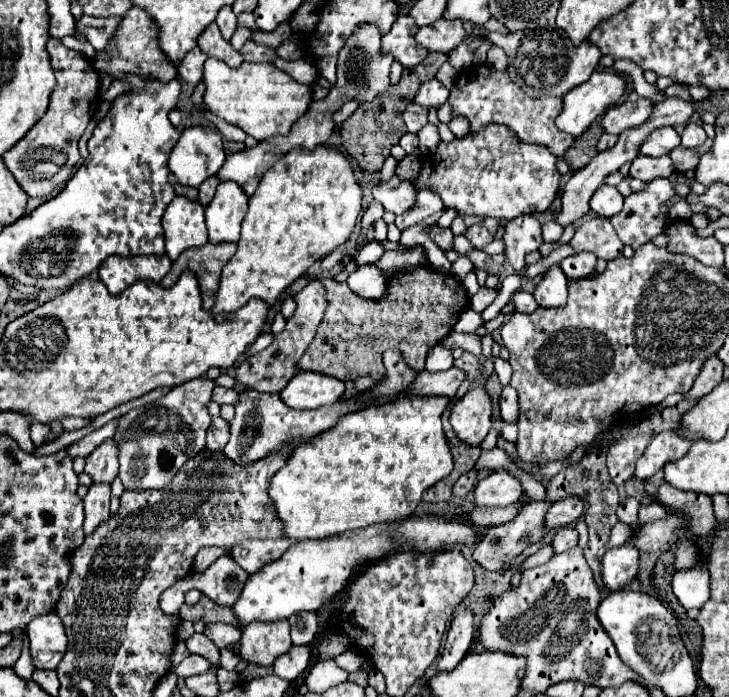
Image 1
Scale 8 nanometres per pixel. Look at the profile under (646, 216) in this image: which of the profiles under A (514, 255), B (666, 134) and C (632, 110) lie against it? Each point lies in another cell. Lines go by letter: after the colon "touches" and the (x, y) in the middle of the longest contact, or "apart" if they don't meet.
A: apart
B: apart
C: apart

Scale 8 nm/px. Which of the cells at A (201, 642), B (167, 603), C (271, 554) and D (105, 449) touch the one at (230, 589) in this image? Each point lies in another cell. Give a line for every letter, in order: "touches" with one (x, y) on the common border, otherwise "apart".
A: apart
B: touches (179, 587)
C: touches (240, 565)
D: apart

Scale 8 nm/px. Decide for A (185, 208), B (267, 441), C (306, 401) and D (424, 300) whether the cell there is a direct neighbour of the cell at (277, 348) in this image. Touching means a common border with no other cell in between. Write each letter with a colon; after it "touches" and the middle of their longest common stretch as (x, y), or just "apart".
A: apart
B: touches (260, 391)
C: touches (289, 380)
D: touches (319, 324)

